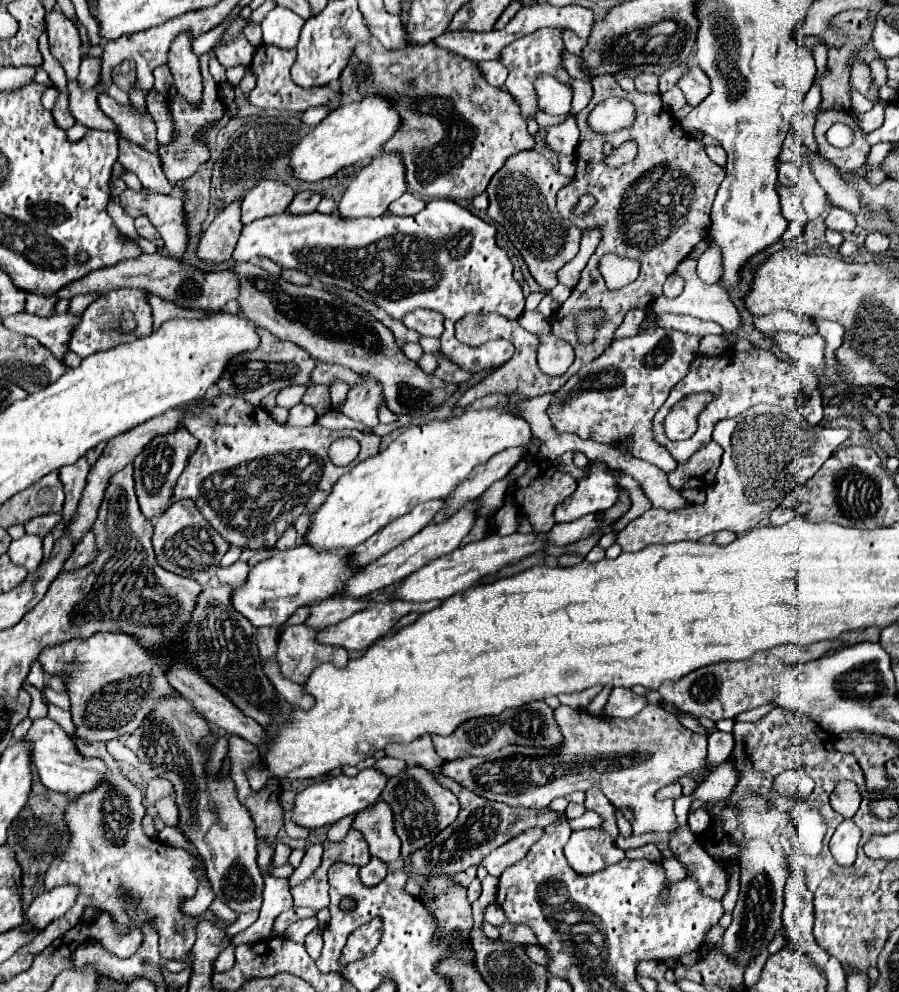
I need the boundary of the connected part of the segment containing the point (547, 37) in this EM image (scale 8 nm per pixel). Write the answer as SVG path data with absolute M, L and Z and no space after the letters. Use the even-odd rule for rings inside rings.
M539 28L537 32L527 34L511 42L509 46L505 46L501 50L501 64L509 70L509 78L505 82L507 90L517 98L519 106L521 106L521 116L525 120L535 120L537 112L539 112L539 104L537 104L537 90L533 86L535 78L537 76L543 76L543 74L549 74L549 76L555 76L563 86L571 88L571 76L565 72L565 66L563 66L563 50L565 50L565 44L563 44L563 32L559 28Z

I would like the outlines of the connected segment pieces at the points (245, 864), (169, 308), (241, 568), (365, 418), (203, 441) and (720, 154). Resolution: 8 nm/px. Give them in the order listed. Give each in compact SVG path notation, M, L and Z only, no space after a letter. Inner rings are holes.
M175 696L155 706L139 728L139 734L129 736L127 746L161 778L173 782L175 802L181 812L183 836L197 846L215 896L237 914L257 912L261 908L263 876L257 866L255 824L249 810L237 800L231 778L223 782L217 778L203 778L207 752L199 748L199 738L207 734L207 720L187 700Z
M151 296L151 308L153 308L153 330L157 330L163 322L171 320L171 318L203 318L207 316L209 312L201 312L201 310L185 310L185 308L179 308L171 302L165 302L161 300L159 296Z
M237 560L237 562L235 562L233 566L229 566L229 568L219 568L219 570L217 570L219 582L229 584L229 586L233 586L233 588L243 586L245 580L247 580L247 576L249 576L249 566L247 566L245 562L241 562L241 560Z
M365 376L365 386L361 388L351 388L347 402L343 404L343 408L339 408L343 414L347 414L351 420L363 422L363 426L377 426L377 406L383 400L383 390L381 384L377 384L373 378Z
M225 394L213 398L213 406L207 406L201 414L187 416L185 428L199 440L199 446L197 452L189 458L185 472L177 480L173 498L193 498L205 520L231 546L249 548L249 550L273 548L279 536L289 526L293 526L301 514L313 516L313 512L317 512L317 508L323 504L327 492L333 490L333 484L355 464L375 456L381 444L381 438L375 434L363 434L359 430L345 430L345 432L327 430L317 422L307 428L287 428L277 424L263 408L255 410L255 406L247 404L243 398L225 396ZM339 436L353 436L361 444L359 456L349 466L335 466L327 456L331 442L337 440Z
M720 145L707 146L705 148L705 151L712 161L714 161L715 163L721 166L725 166L727 155L725 150Z

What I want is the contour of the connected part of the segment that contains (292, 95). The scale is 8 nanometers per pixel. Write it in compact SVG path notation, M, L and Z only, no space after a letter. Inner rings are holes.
M261 44L255 54L253 54L253 62L251 62L251 72L257 78L255 88L249 92L249 102L253 106L259 108L277 108L277 110L293 110L293 112L305 112L311 106L321 106L327 104L333 110L339 108L343 104L341 94L337 94L335 90L331 90L331 86L325 88L301 88L297 84L293 84L289 68L293 66L295 60L295 50L283 50L277 46L267 46Z

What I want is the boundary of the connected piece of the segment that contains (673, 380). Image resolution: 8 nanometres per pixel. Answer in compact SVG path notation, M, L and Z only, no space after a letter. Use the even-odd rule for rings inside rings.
M645 328L631 338L615 340L599 358L583 366L569 382L559 388L549 404L549 418L557 432L577 434L601 444L633 442L633 456L673 472L677 462L671 454L651 440L651 420L667 400L671 388L687 374L691 360L697 356L699 338L667 328Z

